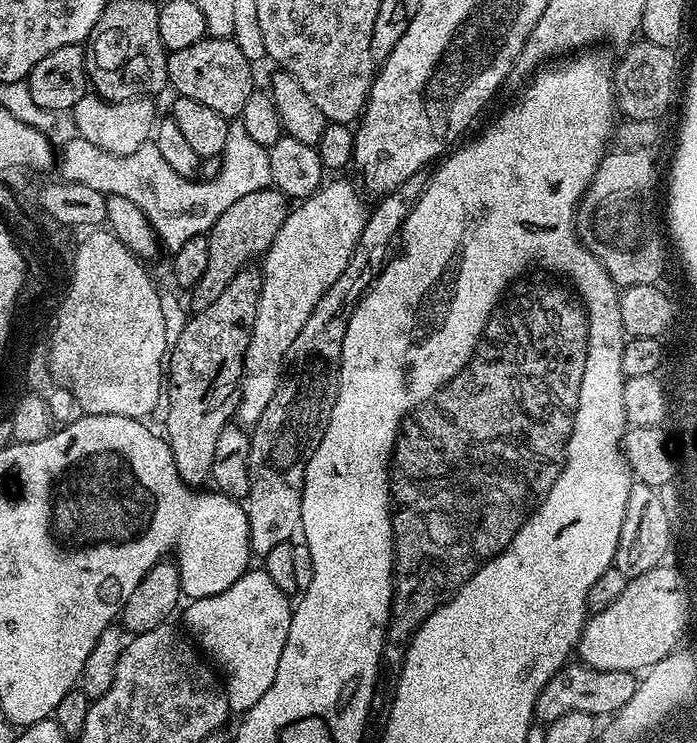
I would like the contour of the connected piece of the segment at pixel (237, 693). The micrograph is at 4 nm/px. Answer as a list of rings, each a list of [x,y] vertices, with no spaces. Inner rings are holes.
[[[249,570],[222,594],[198,598],[183,609],[187,635],[201,649],[208,648],[207,655],[210,660],[212,655],[211,663],[222,677],[228,707],[233,713],[243,714],[252,708],[270,690],[278,674],[278,661],[282,659],[282,646],[286,646],[294,611],[288,600],[285,592],[270,582],[270,574]]]

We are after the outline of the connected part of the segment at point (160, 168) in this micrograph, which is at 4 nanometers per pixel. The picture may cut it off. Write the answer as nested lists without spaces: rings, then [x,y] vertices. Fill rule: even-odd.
[[[239,122],[229,123],[226,134],[226,146],[220,156],[222,170],[218,178],[206,180],[189,178],[177,174],[162,158],[162,153],[154,142],[138,146],[134,154],[110,154],[94,142],[86,142],[79,134],[64,144],[58,156],[58,171],[70,184],[90,186],[90,190],[98,190],[105,198],[122,195],[137,204],[138,209],[149,219],[150,226],[156,232],[156,239],[169,253],[190,242],[190,238],[202,236],[212,231],[214,222],[226,214],[229,206],[234,206],[238,198],[246,194],[254,194],[254,190],[262,190],[272,184],[270,174],[270,158],[268,149],[263,148],[250,134],[246,134],[246,126]]]

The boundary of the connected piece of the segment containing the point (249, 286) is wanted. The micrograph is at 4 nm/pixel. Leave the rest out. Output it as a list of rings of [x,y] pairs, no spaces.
[[[252,266],[241,268],[230,286],[218,294],[218,302],[210,302],[210,306],[189,315],[178,342],[170,350],[170,363],[166,368],[168,413],[164,416],[163,431],[176,469],[189,486],[209,483],[214,450],[218,450],[218,434],[229,427],[231,420],[228,419],[236,416],[236,395],[244,377],[246,346],[250,346],[264,281],[263,275],[254,269]]]

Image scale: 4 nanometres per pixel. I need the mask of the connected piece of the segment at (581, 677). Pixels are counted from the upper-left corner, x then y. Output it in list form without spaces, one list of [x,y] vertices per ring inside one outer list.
[[[572,662],[561,668],[558,674],[554,674],[554,678],[550,678],[550,682],[546,682],[546,686],[538,694],[535,719],[550,725],[558,718],[562,718],[562,714],[575,712],[590,714],[597,718],[608,715],[611,717],[619,712],[622,706],[626,706],[630,698],[634,698],[637,687],[637,677],[631,672],[598,670],[588,667],[583,662]]]

